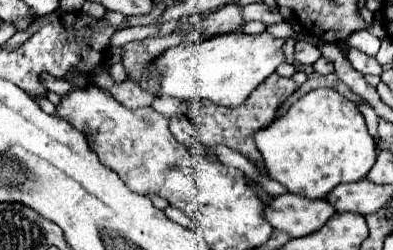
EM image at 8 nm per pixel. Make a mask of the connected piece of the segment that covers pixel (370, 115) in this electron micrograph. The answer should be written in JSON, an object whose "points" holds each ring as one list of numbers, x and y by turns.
{"points":[[361,103,361,105,357,105,357,109,359,109,359,113,365,117,365,121,367,121,367,129,369,129,369,133,373,135,373,139,377,139,377,113,369,107,369,105,365,105,365,103]]}

